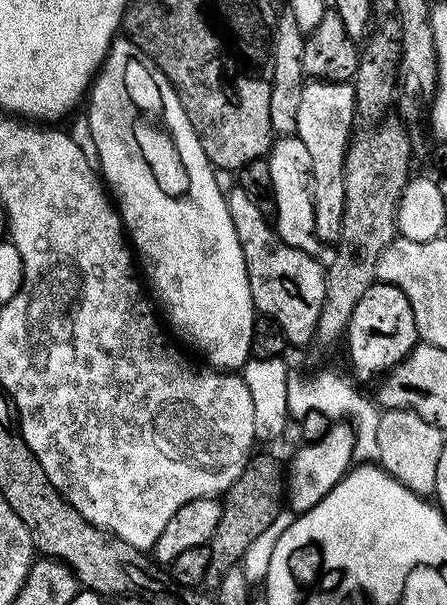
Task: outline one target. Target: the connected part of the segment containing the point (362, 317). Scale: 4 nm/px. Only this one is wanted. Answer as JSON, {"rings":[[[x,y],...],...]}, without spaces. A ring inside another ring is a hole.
{"rings":[[[375,283],[360,295],[356,311],[352,311],[350,328],[344,334],[345,344],[350,344],[350,365],[362,381],[386,375],[400,364],[420,341],[413,321],[412,307],[404,291],[394,285]]]}

